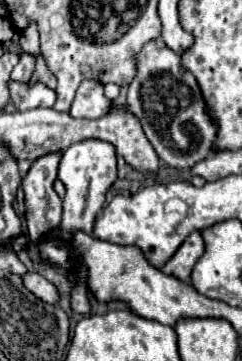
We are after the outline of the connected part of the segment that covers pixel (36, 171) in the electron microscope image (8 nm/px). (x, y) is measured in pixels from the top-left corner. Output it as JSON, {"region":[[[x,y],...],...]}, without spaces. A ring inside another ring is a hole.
{"region":[[[61,151],[47,153],[33,161],[31,169],[23,177],[23,193],[25,193],[25,221],[29,229],[29,239],[33,247],[39,247],[43,241],[47,241],[47,235],[61,225],[61,199],[53,189],[53,183],[57,179],[57,165],[61,161]]]}

